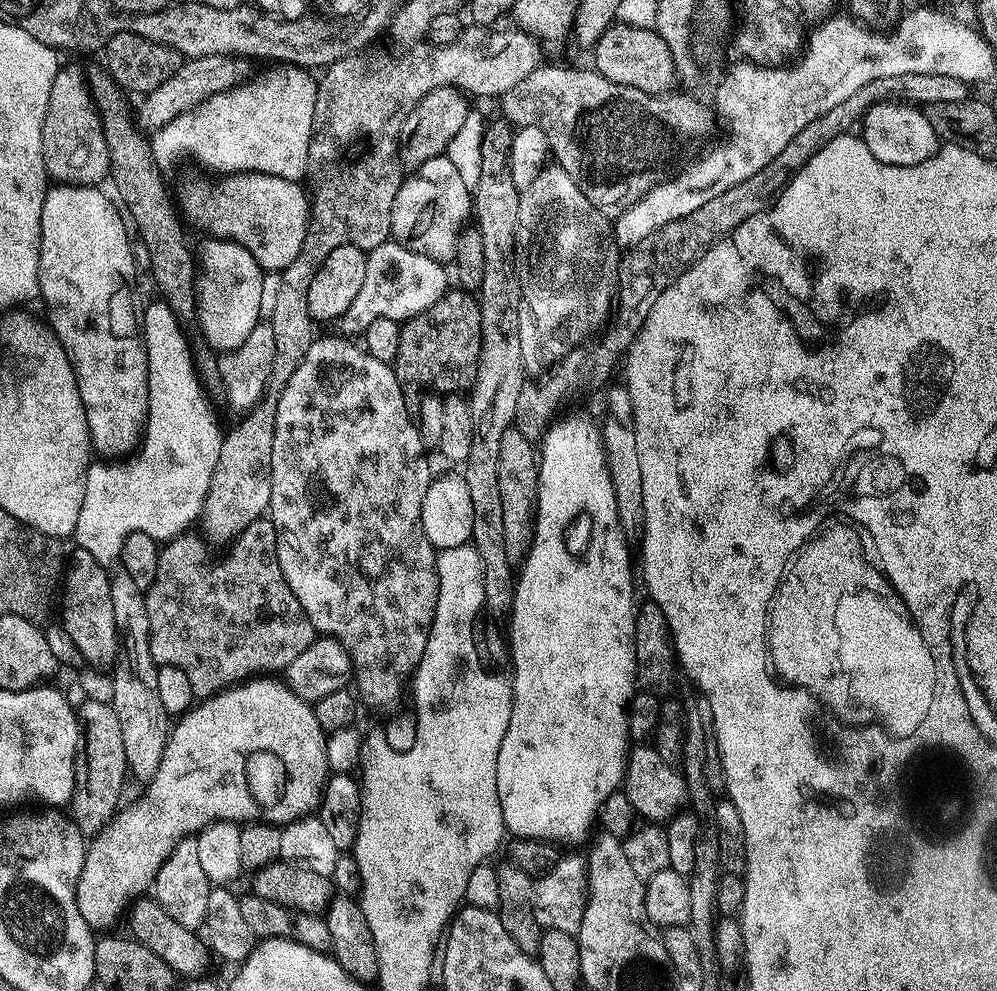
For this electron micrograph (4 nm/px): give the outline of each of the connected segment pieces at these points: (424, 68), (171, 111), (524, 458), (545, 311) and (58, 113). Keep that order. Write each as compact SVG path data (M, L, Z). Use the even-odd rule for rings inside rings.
M468 26L458 38L445 45L431 42L418 42L403 52L398 58L388 54L357 53L332 63L323 71L316 86L314 117L311 118L310 145L307 147L306 174L308 177L309 217L306 235L293 262L284 268L280 275L277 301L272 316L268 319L274 335L275 356L269 391L279 393L289 381L291 374L306 356L306 351L316 339L316 322L309 313L310 283L318 272L318 267L326 260L326 255L339 246L356 246L364 251L372 251L389 241L392 231L394 198L406 179L406 168L400 158L401 127L405 124L409 112L430 92L448 85L472 96L476 88L476 68L484 64L480 56L480 44L468 44ZM366 139L367 152L361 158L352 161L346 159L350 148L356 147Z
M203 56L197 60L185 59L177 72L162 86L158 86L158 90L147 93L143 97L144 105L141 106L140 112L138 108L139 123L149 124L152 130L163 128L178 114L191 112L203 100L208 100L218 92L227 91L236 84L243 83L248 76L246 74L248 67L250 64L247 59L232 56Z
M515 427L508 428L506 434L502 434L502 451L498 453L498 490L502 494L502 519L506 521L506 554L514 562L523 561L532 549L539 473L538 452L534 444Z
M546 166L540 172L538 178L520 193L518 226L516 227L516 258L520 278L521 302L520 313L518 314L518 338L522 338L522 362L529 373L540 372L543 368L548 370L559 364L564 356L570 354L576 347L584 344L589 338L595 337L609 323L610 317L614 312L614 305L618 300L619 274L622 269L622 249L616 242L613 221L600 213L590 202L590 198L586 198L586 194L582 194L582 190L578 190L576 179L570 174L566 174L566 170L562 170L558 166Z
M65 63L58 70L50 90L50 102L40 131L44 168L56 184L96 186L110 172L104 127L89 85L86 72L76 64Z

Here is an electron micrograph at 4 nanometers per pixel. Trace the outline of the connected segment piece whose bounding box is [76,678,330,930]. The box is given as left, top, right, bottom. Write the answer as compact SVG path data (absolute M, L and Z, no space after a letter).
M249 678L215 696L201 699L175 721L160 765L154 769L156 777L145 786L144 793L133 804L125 803L104 828L91 837L76 887L78 910L88 925L94 930L115 929L112 927L116 919L123 912L125 915L147 893L144 892L147 888L149 891L155 885L158 870L162 862L170 858L174 846L182 839L195 837L215 820L283 826L313 815L319 809L330 775L327 745L328 736L322 726L318 726L315 707L298 698L283 679Z

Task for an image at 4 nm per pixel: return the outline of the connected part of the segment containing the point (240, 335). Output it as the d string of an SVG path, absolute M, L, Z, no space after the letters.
M232 240L219 241L218 247L220 252L200 252L195 253L196 257L196 320L200 324L202 334L206 334L206 342L210 342L210 346L216 349L217 353L232 352L238 346L242 346L242 342L246 342L246 338L254 330L256 324L261 323L262 317L262 286L265 271L254 258L254 254L250 254L250 250L246 250L242 246L238 246Z

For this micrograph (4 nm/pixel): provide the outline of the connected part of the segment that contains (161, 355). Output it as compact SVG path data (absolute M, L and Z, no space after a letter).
M154 300L145 310L143 307L140 321L148 358L148 418L139 450L131 460L121 461L120 464L123 468L136 468L136 480L132 480L132 488L140 488L140 500L144 500L141 532L159 541L161 538L183 535L189 529L187 527L201 517L210 478L213 477L214 466L220 456L224 432L216 422L216 414L208 404L209 397L197 378L192 350L173 311L164 301Z

